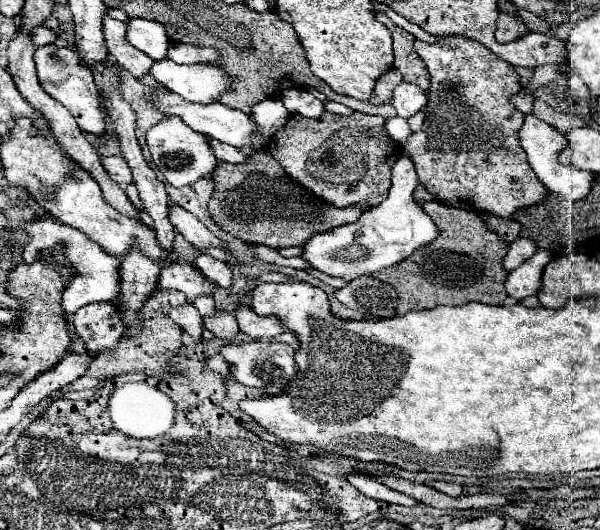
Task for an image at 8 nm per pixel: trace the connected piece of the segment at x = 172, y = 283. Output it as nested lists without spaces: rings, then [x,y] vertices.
[[[184,261],[170,263],[168,267],[164,265],[164,269],[160,271],[158,289],[168,289],[168,287],[182,291],[188,297],[190,305],[194,305],[194,301],[202,295],[214,295],[214,291],[218,289],[208,277],[204,277],[198,269],[194,269]]]

